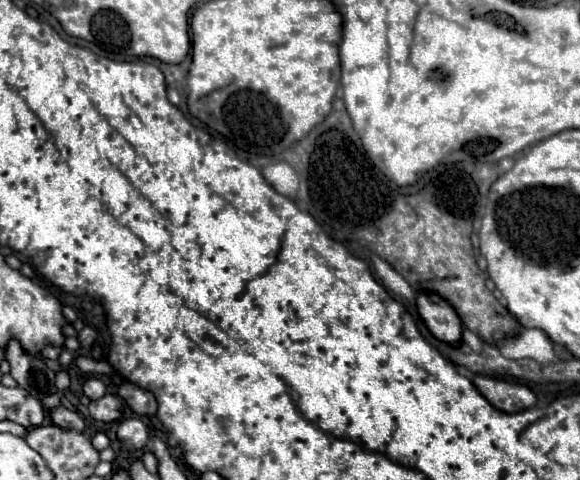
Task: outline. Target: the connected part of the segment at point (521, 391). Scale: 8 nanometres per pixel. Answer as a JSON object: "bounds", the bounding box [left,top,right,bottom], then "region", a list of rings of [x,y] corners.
{"bounds":[473,375,537,413],"region":[[[481,375],[475,377],[473,383],[479,389],[479,393],[493,407],[497,407],[499,411],[505,411],[505,413],[519,413],[537,403],[535,393],[521,383],[507,383],[501,379],[481,377]]]}

